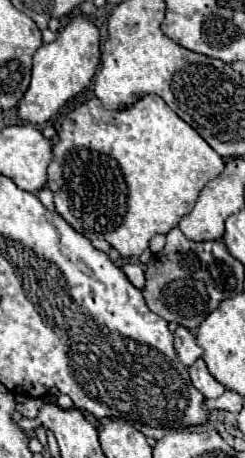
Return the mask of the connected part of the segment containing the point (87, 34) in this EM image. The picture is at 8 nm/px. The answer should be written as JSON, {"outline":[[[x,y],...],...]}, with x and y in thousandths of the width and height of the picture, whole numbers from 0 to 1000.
{"outline":[[[302,37],[261,63],[245,63],[220,94],[171,98],[139,116],[131,177],[114,199],[73,225],[73,255],[106,269],[171,273],[204,264],[294,212],[327,207],[376,177],[408,133],[408,72],[384,50],[359,41]]]}

